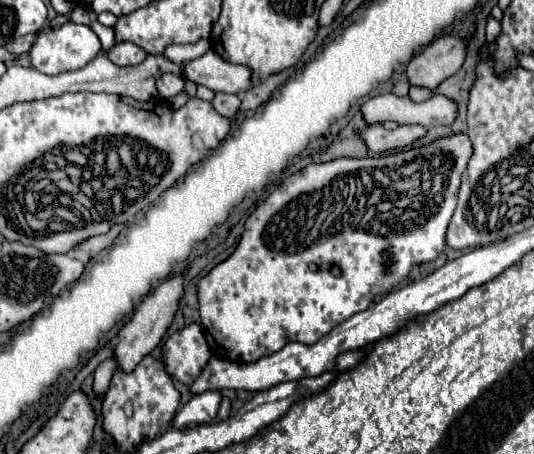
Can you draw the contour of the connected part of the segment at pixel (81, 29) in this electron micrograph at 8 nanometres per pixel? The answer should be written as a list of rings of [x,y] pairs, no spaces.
[[[67,22],[63,26],[49,28],[47,32],[37,34],[37,38],[29,50],[29,62],[33,68],[37,68],[43,74],[61,74],[61,72],[83,68],[99,52],[101,52],[101,42],[89,26]]]

